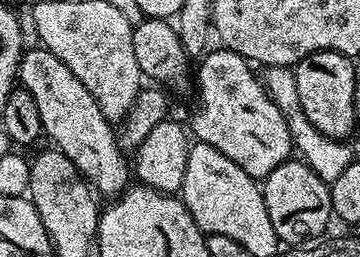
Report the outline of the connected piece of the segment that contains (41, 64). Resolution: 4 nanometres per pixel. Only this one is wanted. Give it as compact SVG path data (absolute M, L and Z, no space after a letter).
M41 47L27 48L23 52L22 61L18 65L18 81L21 88L27 89L32 99L36 99L42 132L47 138L50 136L54 140L53 148L66 155L99 194L102 192L104 196L110 197L106 199L117 198L119 194L126 192L132 181L131 162L118 145L115 126L106 118L104 111L100 111L96 99L88 95L88 87L84 87L84 83L80 83L80 79L76 79L76 75L72 75L72 71L68 71L68 67L60 63L60 59L56 59L56 55L52 55L47 49Z

